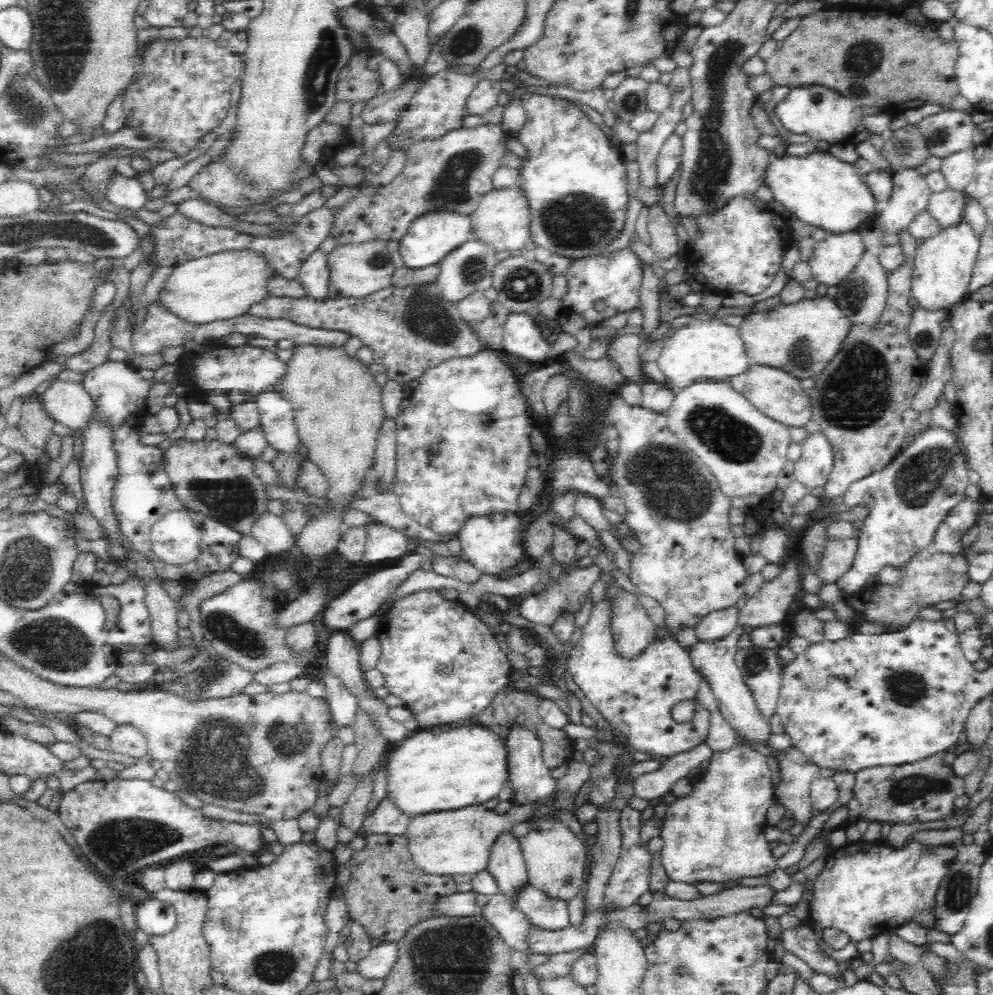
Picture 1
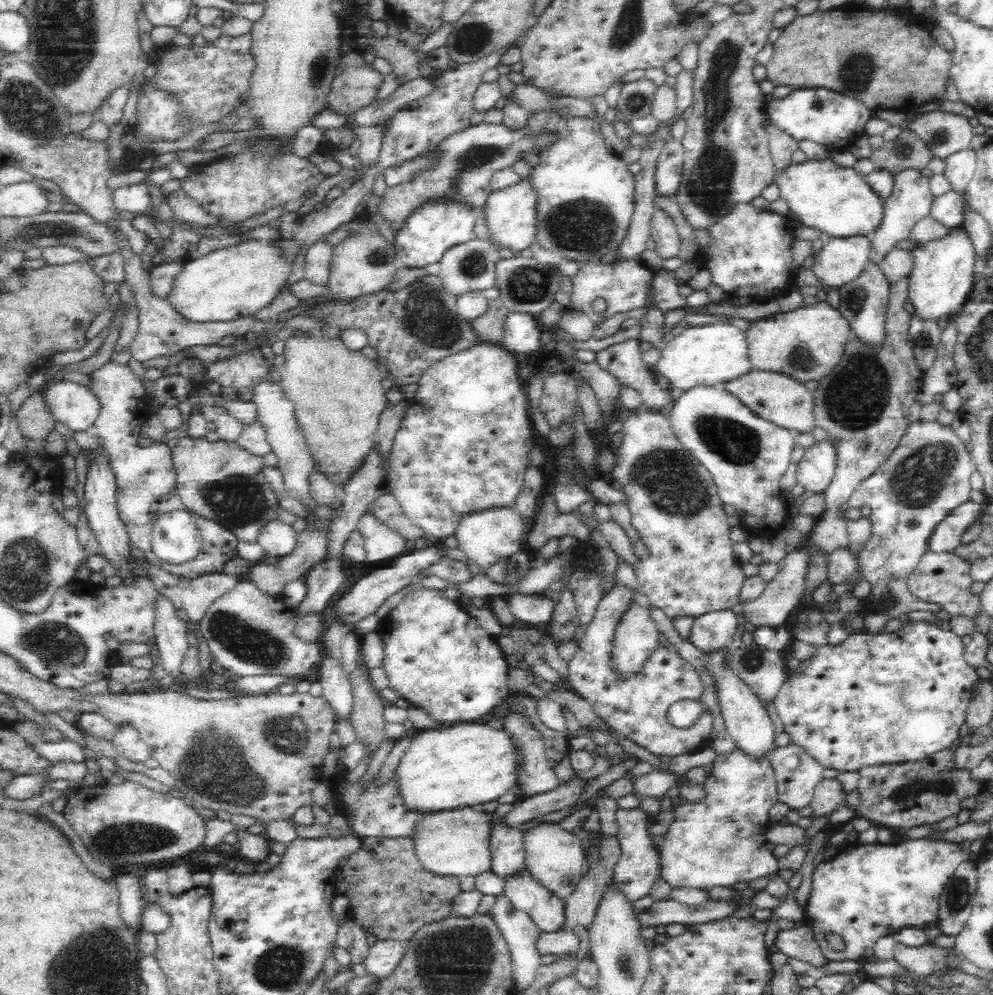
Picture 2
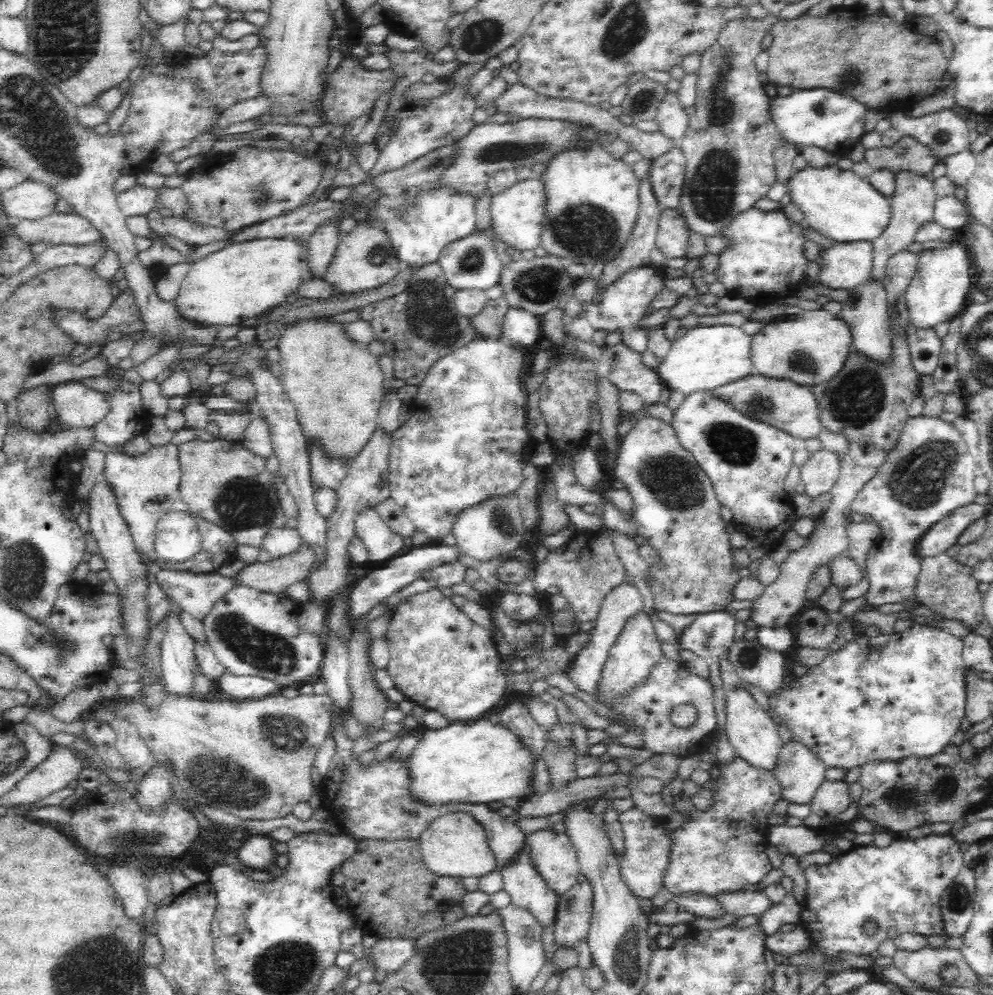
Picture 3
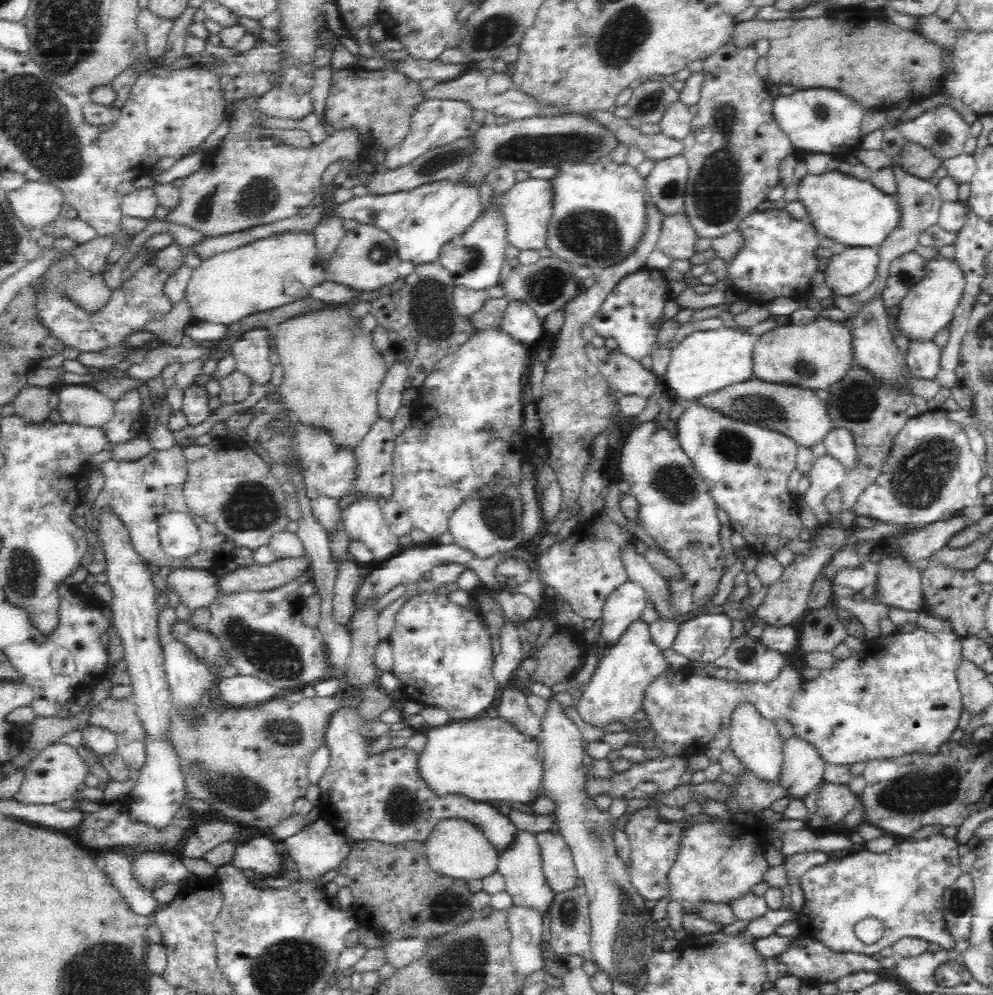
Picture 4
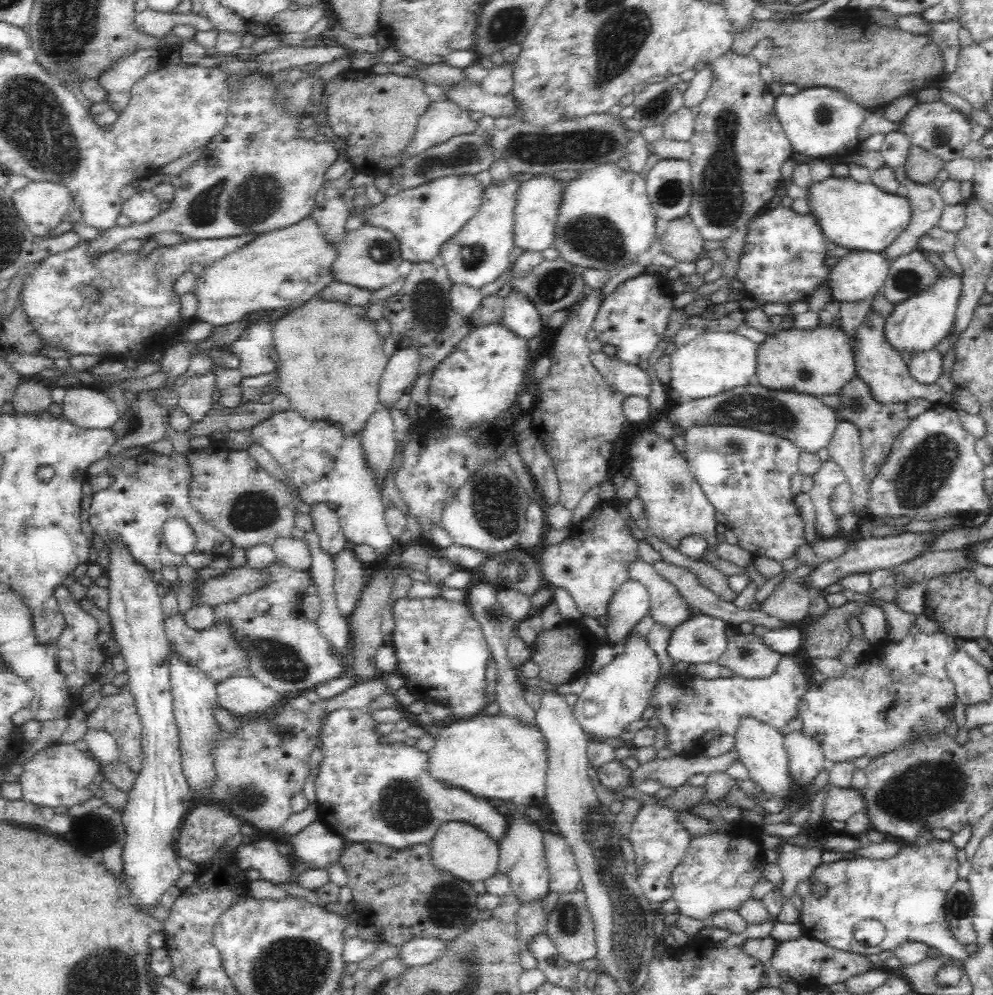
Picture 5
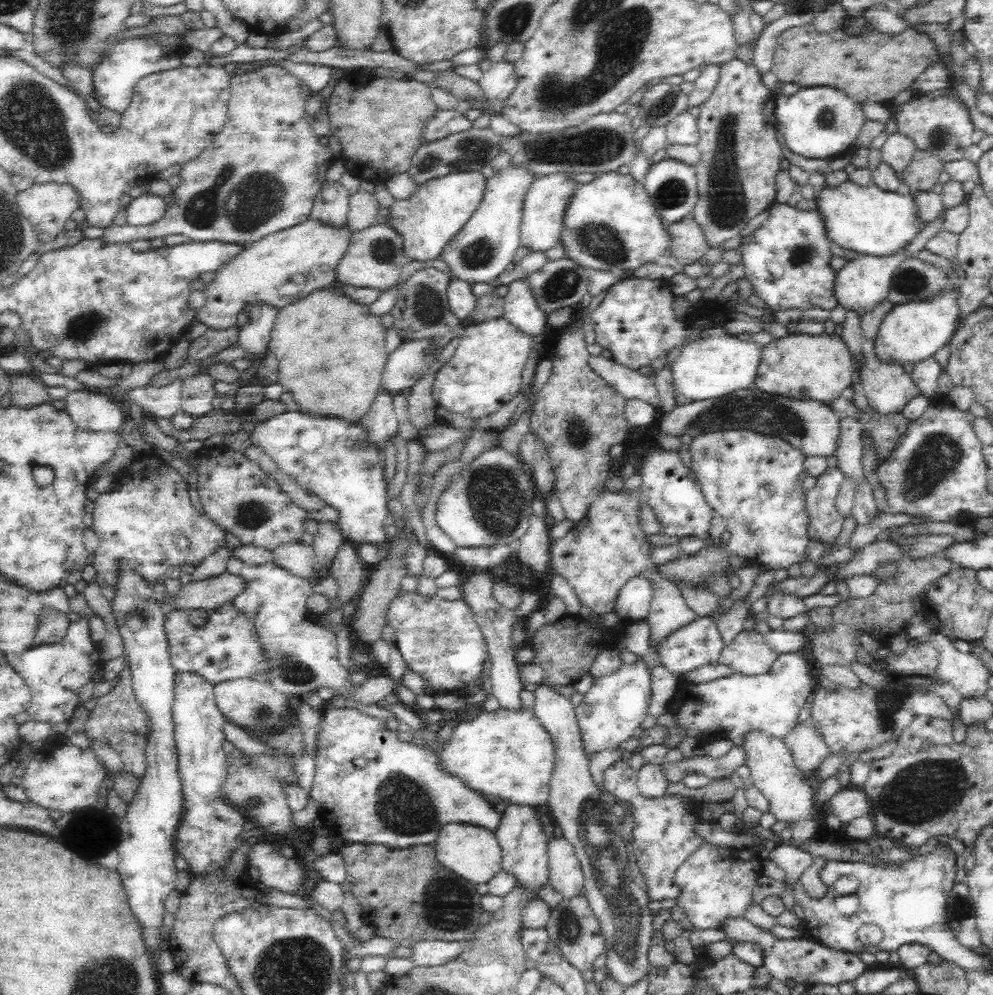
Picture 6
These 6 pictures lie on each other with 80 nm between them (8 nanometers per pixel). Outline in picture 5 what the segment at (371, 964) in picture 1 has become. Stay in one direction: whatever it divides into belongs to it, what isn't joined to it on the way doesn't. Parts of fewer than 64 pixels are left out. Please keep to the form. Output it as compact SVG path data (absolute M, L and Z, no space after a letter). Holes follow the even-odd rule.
M416 938L399 948L402 951L399 959L407 967L416 967L432 964L438 958L442 958L448 950L448 942L442 942L442 940L434 938Z

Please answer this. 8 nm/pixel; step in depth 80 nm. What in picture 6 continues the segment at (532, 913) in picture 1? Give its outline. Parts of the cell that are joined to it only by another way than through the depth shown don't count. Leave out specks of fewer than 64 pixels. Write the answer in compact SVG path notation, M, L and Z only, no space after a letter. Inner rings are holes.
M509 803L501 814L495 835L502 849L503 869L517 878L519 886L537 893L549 882L549 856L547 855L549 839L542 828L538 809L534 806Z

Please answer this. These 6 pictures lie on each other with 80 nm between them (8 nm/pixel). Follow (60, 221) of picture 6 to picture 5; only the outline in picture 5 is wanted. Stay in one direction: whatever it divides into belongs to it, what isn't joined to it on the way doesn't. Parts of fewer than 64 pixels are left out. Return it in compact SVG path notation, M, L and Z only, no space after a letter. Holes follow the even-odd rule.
M30 181L24 188L14 192L12 200L20 218L28 225L30 232L39 237L50 236L50 231L54 230L62 222L64 215L74 207L68 188L63 184L46 181Z

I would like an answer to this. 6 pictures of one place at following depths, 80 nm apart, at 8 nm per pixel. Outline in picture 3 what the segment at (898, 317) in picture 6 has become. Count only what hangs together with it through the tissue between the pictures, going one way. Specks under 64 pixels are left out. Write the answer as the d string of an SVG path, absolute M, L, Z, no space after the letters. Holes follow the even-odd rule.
M958 235L954 244L950 248L924 250L918 254L918 270L914 278L910 281L908 288L905 290L904 300L906 300L906 308L908 310L908 327L914 325L916 329L934 328L937 324L949 321L958 315L963 309L964 298L966 292L970 288L970 273L968 268L971 266L969 254L966 253L966 247L962 245L961 237Z

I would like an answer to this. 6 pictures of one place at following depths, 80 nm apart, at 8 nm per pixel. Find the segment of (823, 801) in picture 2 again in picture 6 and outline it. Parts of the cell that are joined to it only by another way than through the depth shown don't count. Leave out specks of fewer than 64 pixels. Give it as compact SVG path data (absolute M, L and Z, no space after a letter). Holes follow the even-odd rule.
M838 790L825 806L843 823L861 816L871 816L871 805L868 795L862 790Z

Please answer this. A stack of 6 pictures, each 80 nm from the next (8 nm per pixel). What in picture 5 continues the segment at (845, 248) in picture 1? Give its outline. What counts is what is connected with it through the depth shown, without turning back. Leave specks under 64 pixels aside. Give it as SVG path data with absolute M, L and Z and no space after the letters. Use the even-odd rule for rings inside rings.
M852 251L839 259L840 262L829 270L828 282L833 300L841 303L874 298L892 267L892 261L880 252Z

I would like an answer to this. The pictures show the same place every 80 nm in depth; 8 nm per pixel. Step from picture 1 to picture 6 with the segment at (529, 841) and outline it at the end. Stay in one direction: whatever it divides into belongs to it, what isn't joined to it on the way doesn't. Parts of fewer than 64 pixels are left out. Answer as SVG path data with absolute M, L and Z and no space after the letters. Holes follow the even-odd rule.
M554 837L548 846L550 886L563 898L580 895L585 888L585 878L574 845L564 837Z

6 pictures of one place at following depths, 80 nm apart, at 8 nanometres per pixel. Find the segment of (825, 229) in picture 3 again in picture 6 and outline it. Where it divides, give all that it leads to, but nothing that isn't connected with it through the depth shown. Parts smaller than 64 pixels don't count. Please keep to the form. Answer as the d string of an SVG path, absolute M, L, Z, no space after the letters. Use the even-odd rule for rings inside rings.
M848 180L839 184L837 187L821 187L818 189L817 209L823 216L828 238L838 247L854 250L860 255L876 256L894 256L902 252L915 236L926 226L920 220L920 213L912 194L902 195L897 191L884 190L878 185L858 186L858 184Z

